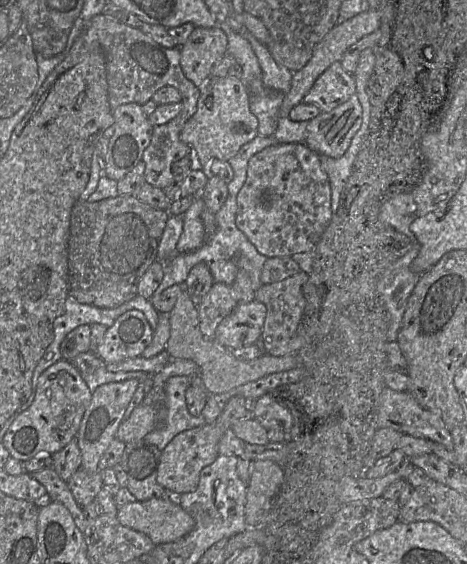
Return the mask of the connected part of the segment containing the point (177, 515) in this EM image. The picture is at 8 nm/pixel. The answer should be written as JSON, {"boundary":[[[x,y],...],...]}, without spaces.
{"boundary":[[[162,498],[135,501],[118,508],[117,519],[147,535],[156,545],[177,541],[190,533],[195,521],[180,505]]]}

